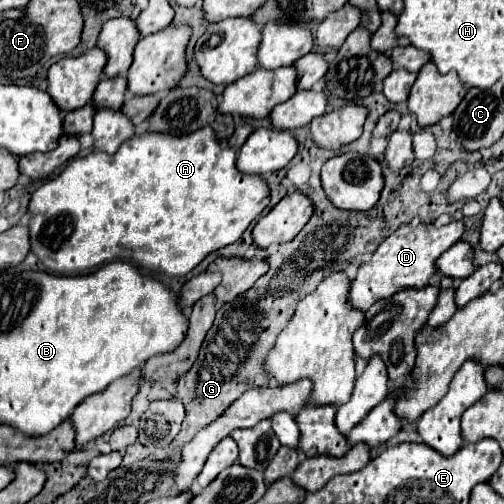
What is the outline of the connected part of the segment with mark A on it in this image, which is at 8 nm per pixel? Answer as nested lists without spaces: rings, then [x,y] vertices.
[[[202,127],[200,131],[194,131],[192,135],[182,135],[182,137],[160,135],[160,133],[142,133],[142,135],[134,135],[134,137],[126,139],[114,155],[104,155],[104,153],[94,151],[86,157],[78,157],[78,159],[70,161],[58,177],[54,177],[54,179],[46,181],[42,187],[38,187],[32,195],[32,201],[30,201],[30,213],[32,213],[32,219],[30,219],[32,241],[30,243],[32,243],[32,253],[36,253],[38,259],[46,265],[46,269],[50,273],[56,273],[56,275],[88,273],[88,271],[94,271],[94,267],[102,267],[102,265],[112,263],[116,259],[118,261],[126,259],[130,263],[136,263],[144,271],[182,277],[188,271],[192,271],[208,253],[222,249],[230,243],[236,243],[242,237],[242,233],[248,229],[252,219],[264,211],[268,201],[270,201],[270,187],[268,187],[266,179],[260,175],[240,173],[236,169],[236,149],[234,147],[222,147],[222,143],[218,141],[212,127]]]

